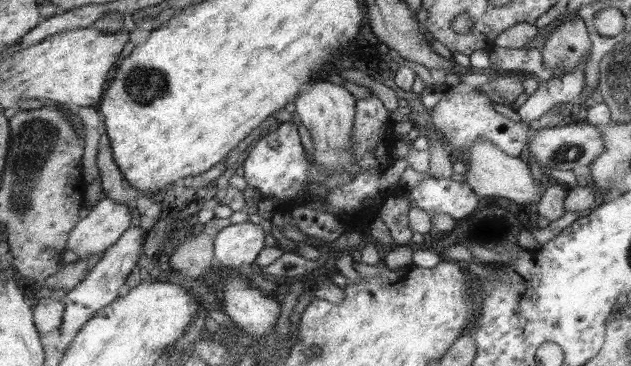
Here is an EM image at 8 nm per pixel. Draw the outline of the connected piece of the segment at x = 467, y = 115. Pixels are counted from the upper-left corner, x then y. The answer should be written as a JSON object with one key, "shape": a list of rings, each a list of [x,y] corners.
{"shape":[[[448,88],[445,98],[440,100],[433,108],[431,121],[435,125],[434,127],[446,137],[450,150],[460,156],[479,138],[487,138],[504,152],[517,156],[526,148],[529,137],[530,127],[527,127],[527,122],[513,123],[512,120],[509,121],[507,117],[503,117],[501,113],[497,113],[493,109],[487,94],[477,92],[476,88],[467,91],[467,93],[451,93]]]}

